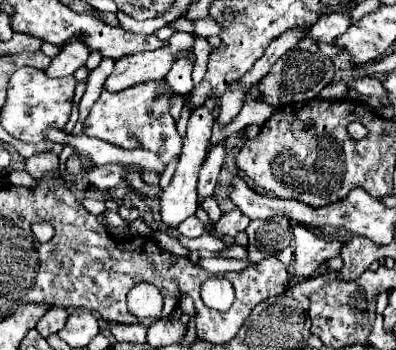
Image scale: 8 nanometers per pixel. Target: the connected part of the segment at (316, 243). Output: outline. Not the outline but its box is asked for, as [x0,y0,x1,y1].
[291,224,341,278]

